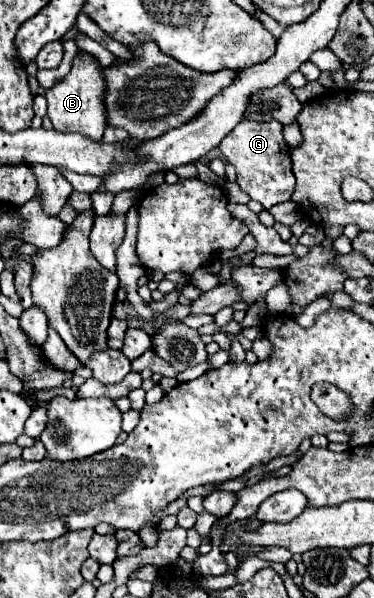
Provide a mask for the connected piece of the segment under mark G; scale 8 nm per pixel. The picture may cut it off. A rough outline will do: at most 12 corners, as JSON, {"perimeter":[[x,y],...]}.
{"perimeter":[[243,120],[219,144],[263,208],[295,188],[277,120]]}

